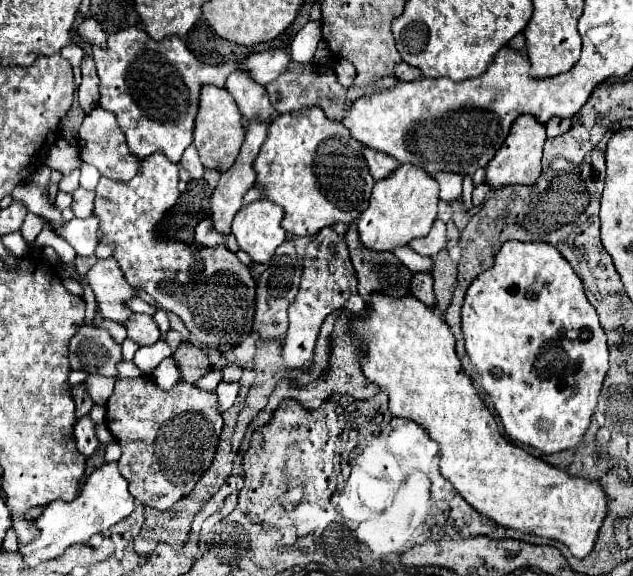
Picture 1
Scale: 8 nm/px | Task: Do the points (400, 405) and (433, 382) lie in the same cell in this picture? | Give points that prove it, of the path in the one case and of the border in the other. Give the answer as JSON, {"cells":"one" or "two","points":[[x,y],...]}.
{"cells":"one","points":[[408,386]]}

